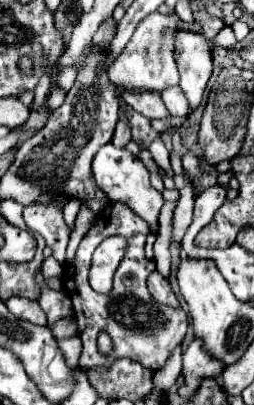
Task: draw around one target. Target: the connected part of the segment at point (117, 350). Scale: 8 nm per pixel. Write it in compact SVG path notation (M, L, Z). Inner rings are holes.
M109 202L105 206L105 212L101 212L85 238L81 240L73 260L65 268L63 274L63 286L73 302L73 316L79 324L79 336L83 340L83 352L79 358L81 368L97 368L97 366L109 366L111 360L119 358L131 358L139 364L145 364L145 368L159 370L167 362L171 350L181 344L187 332L187 314L181 308L169 308L159 302L155 302L147 290L147 276L155 270L155 256L153 256L153 242L155 236L149 232L145 220L141 220L137 214L125 210L123 204ZM113 234L121 234L127 238L129 248L125 258L121 260L115 272L113 290L107 294L99 294L89 286L87 274L91 266L91 254L97 246ZM99 332L107 332L113 340L113 350L107 354L101 354L97 350L97 336Z

